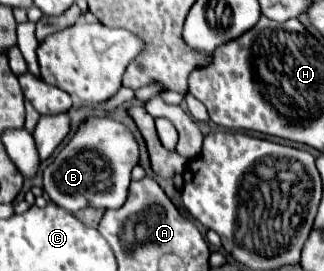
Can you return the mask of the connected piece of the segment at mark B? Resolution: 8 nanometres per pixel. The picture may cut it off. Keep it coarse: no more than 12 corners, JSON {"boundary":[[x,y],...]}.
{"boundary":[[89,118],[43,170],[69,212],[121,208],[133,134]]}

